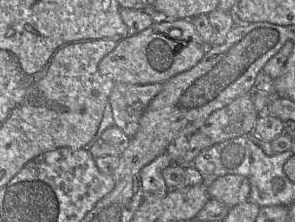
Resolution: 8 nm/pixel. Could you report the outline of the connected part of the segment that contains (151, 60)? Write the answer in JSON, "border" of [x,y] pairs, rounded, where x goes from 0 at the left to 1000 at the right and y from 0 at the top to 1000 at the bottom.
{"border":[[[532,86],[492,135],[414,176],[336,284],[346,333],[386,369],[495,383],[556,374],[658,302],[692,252],[698,203],[641,86]]]}

